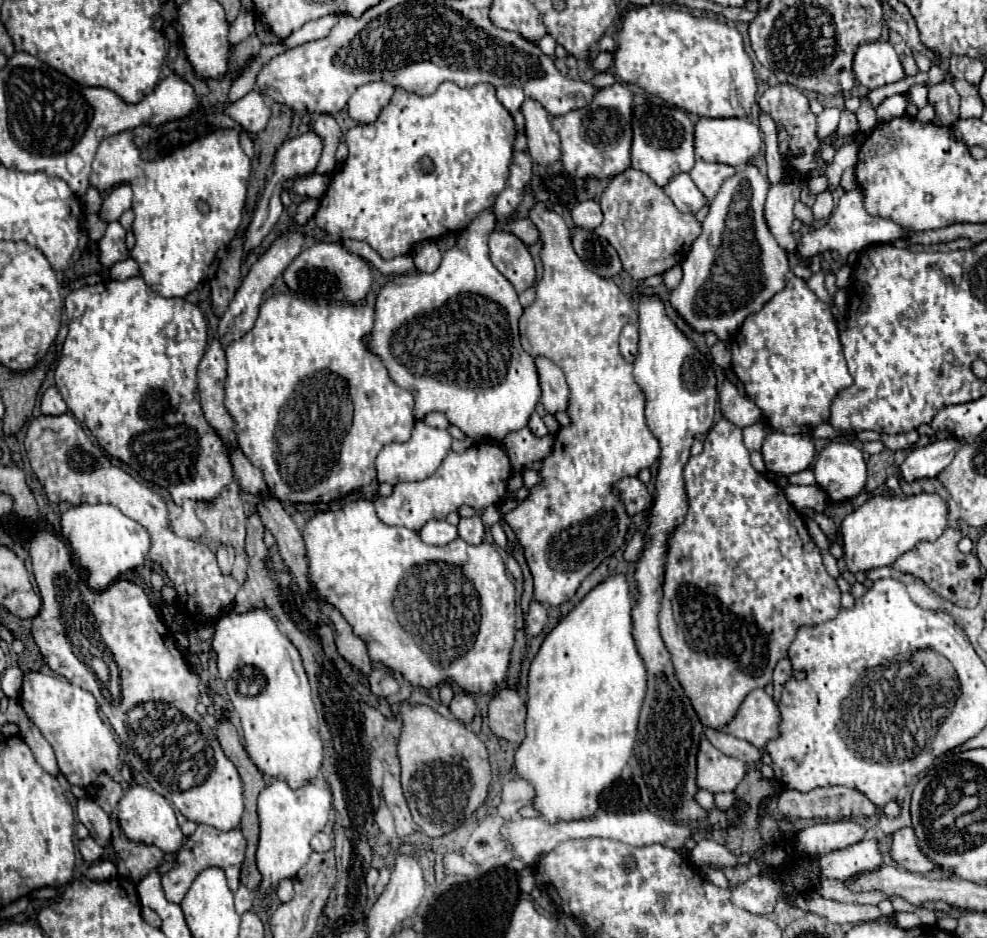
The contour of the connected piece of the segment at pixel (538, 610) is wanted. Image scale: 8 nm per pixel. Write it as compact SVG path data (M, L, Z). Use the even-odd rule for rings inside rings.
M533 601L529 607L529 615L525 617L525 625L527 625L529 635L533 635L533 637L539 635L547 625L547 609L541 603Z

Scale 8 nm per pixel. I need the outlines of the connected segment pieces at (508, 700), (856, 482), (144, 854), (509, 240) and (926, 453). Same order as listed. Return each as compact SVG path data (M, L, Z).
M501 689L489 701L489 727L499 739L521 743L525 735L525 701L517 691Z
M831 441L817 457L813 473L817 485L833 501L843 501L859 495L867 479L863 455L849 441Z
M125 835L113 839L113 849L117 855L117 871L119 875L139 883L149 871L157 869L165 859L165 853L153 845L133 843Z
M503 229L489 235L489 255L497 271L509 279L517 293L529 289L535 281L535 261L527 245Z
M949 437L949 439L933 441L927 447L913 449L907 455L907 459L903 461L903 465L899 467L899 475L907 483L917 481L917 479L937 477L939 471L943 471L943 467L947 467L951 463L951 459L955 457L957 445L959 445L959 441Z

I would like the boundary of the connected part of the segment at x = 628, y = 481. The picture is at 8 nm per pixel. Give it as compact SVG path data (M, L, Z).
M625 477L617 481L613 485L613 493L623 501L625 511L629 515L647 513L653 503L653 495L647 491L647 487L637 477Z

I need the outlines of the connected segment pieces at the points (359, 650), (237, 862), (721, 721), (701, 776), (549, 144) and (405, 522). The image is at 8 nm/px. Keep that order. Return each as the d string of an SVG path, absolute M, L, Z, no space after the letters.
M319 601L321 605L321 611L331 619L331 623L335 625L335 645L337 645L337 651L339 655L351 663L355 669L359 669L363 675L369 675L373 671L373 665L371 665L371 657L367 653L367 645L361 637L357 637L351 629L351 625L343 619L343 615L331 605L331 603L323 603Z
M197 825L195 833L191 837L187 837L187 841L185 841L183 847L179 849L179 853L175 857L173 869L161 877L161 885L163 885L165 897L171 903L181 903L183 897L185 897L185 893L189 891L191 883L195 881L195 877L210 866L223 869L225 871L225 877L227 877L229 889L231 891L237 891L243 855L245 855L245 839L243 839L243 835L241 835L239 829L219 831L219 829L209 827L209 825Z
M721 419L719 423L713 425L713 429L707 433L705 443L703 443L703 453L697 457L691 457L689 463L685 465L685 489L687 489L687 497L689 497L689 513L685 517L685 523L681 527L675 529L675 533L671 535L671 543L669 543L669 555L667 555L667 567L665 567L665 583L663 583L663 591L665 597L663 599L665 605L669 605L673 609L673 619L659 619L661 625L661 637L673 657L673 665L675 665L675 675L679 679L679 683L683 685L683 689L687 691L687 697L691 699L701 723L705 727L723 727L725 723L729 723L735 715L735 711L739 709L741 701L747 697L749 691L757 689L757 687L765 687L771 681L771 673L777 665L779 659L787 657L787 649L793 643L797 631L801 627L813 627L817 623L823 623L827 619L833 619L839 609L839 597L841 591L835 583L835 579L829 577L829 573L823 567L823 559L821 553L815 545L815 541L811 539L805 521L801 519L801 515L797 513L795 507L791 507L791 503L787 503L783 491L771 483L769 479L765 479L761 473L757 473L751 463L749 463L749 451L743 445L741 439L741 429L735 427L731 421Z
M705 737L697 755L697 785L711 793L733 791L745 777L745 763L721 753Z
M527 99L521 107L525 115L525 133L527 133L527 147L529 155L537 165L553 165L559 161L559 135L551 129L551 117L539 103Z
M475 443L465 453L449 451L439 469L423 481L401 481L393 487L389 497L379 497L375 509L379 519L387 525L401 525L419 531L429 519L445 519L461 505L475 509L481 517L485 507L501 505L507 495L507 479L511 475L511 461L499 443Z

